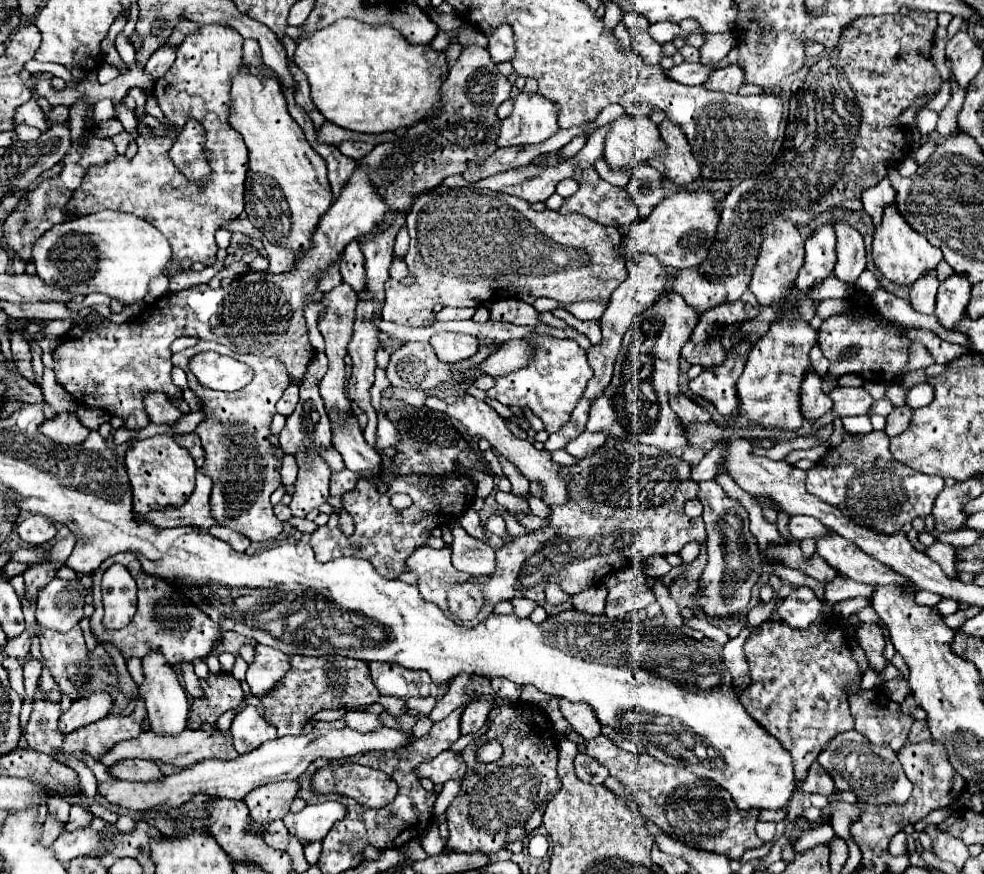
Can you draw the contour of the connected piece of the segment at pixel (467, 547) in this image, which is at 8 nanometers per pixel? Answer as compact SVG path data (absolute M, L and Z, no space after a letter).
M451 521L453 533L453 565L457 571L467 575L495 575L497 571L497 557L495 549L487 543L471 537L461 529L459 521Z

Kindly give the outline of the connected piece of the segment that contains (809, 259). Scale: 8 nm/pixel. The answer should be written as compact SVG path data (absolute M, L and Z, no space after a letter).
M829 223L819 225L805 239L805 261L795 285L807 289L813 283L829 277L835 265L835 231Z

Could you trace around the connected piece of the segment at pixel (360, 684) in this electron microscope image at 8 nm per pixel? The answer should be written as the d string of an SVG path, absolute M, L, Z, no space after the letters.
M289 657L291 669L287 675L261 697L265 705L265 719L283 735L303 735L303 725L321 709L353 709L375 703L379 697L377 687L369 677L369 667L365 661L349 657Z

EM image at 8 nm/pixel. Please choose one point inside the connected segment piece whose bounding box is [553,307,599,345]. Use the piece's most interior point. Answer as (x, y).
(589, 328)

